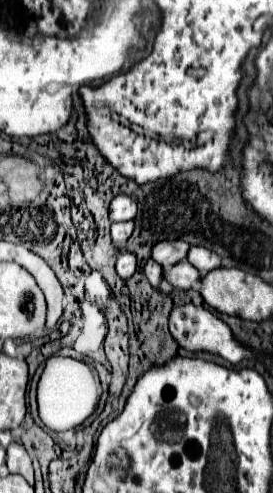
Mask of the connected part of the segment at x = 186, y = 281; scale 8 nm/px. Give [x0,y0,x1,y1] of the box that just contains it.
[163,261,201,289]

